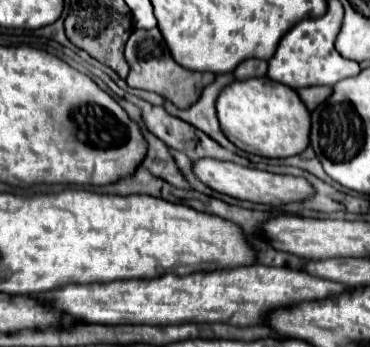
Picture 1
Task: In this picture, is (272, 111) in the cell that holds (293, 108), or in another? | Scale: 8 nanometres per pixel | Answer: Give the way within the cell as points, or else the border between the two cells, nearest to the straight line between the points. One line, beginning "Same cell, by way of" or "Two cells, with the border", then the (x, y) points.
Same cell, by way of (293, 109)

